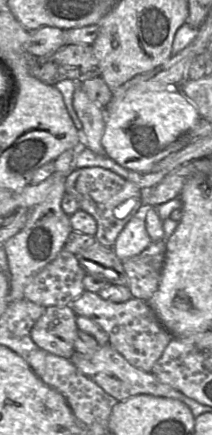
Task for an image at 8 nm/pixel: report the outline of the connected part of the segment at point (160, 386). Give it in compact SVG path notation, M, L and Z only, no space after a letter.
M110 344L99 346L93 354L81 354L74 352L68 359L72 365L87 378L94 381L107 394L118 402L131 396L145 394L156 397L173 398L186 404L184 396L169 385L161 383L151 372L145 372L129 364Z

